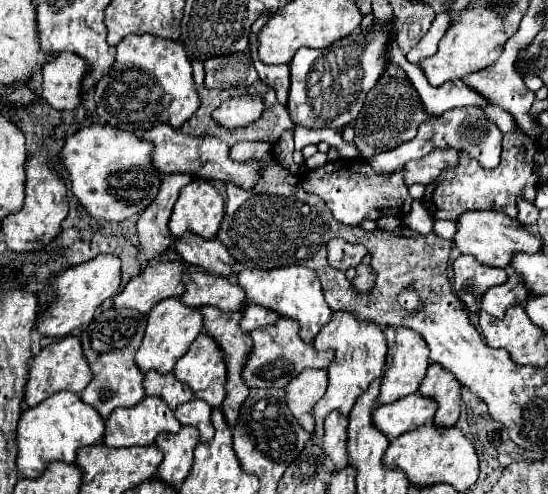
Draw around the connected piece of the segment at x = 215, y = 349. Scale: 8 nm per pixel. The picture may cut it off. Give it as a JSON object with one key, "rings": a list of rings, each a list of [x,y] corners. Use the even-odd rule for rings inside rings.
{"rings":[[[201,332],[195,338],[173,374],[193,390],[195,398],[205,400],[209,406],[217,408],[225,400],[227,366],[219,344],[209,334]]]}

